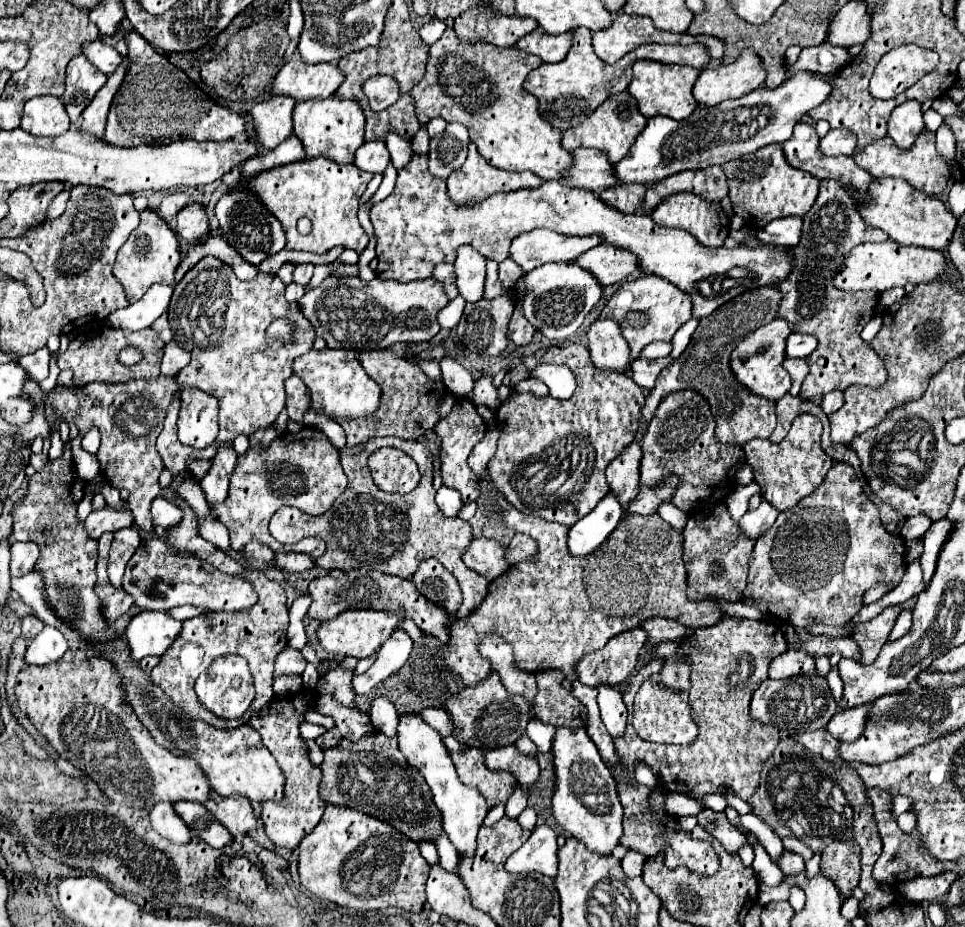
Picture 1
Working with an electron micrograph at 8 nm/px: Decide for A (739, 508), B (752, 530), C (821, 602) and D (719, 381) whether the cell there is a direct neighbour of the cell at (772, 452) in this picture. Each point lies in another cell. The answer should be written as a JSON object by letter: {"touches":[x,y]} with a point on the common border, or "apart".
{"A":{"touches":[758,484]},"B":{"touches":[772,505]},"C":{"touches":[811,492]},"D":{"touches":[753,438]}}

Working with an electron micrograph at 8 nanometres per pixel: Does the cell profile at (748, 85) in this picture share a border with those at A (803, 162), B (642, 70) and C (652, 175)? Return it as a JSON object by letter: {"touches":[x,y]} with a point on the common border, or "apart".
{"A":"apart","B":{"touches":[693,88]},"C":{"touches":[730,98]}}

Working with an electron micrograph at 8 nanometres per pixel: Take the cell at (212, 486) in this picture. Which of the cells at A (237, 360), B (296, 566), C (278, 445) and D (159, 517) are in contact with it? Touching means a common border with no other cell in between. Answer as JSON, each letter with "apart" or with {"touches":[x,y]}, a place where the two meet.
{"A":{"touches":[218,447]},"B":"apart","C":{"touches":[228,485]},"D":"apart"}

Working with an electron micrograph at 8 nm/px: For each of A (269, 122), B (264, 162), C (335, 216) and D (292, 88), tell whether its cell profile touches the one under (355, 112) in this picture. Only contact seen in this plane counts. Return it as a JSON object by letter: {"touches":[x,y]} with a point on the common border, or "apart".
{"A":{"touches":[292,119]},"B":{"touches":[302,143]},"C":{"touches":[330,160]},"D":{"touches":[316,98]}}

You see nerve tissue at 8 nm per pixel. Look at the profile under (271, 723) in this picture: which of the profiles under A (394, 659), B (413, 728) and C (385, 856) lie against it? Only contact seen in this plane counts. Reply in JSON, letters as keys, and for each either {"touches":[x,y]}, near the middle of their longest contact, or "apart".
{"A":"apart","B":"apart","C":{"touches":[315,826]}}

